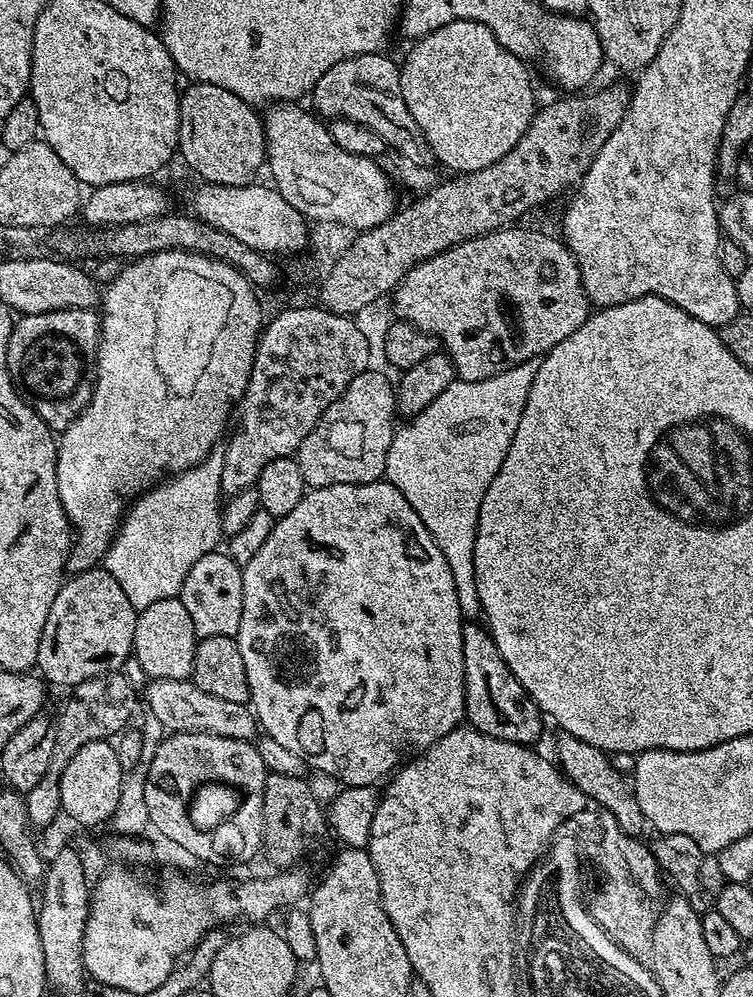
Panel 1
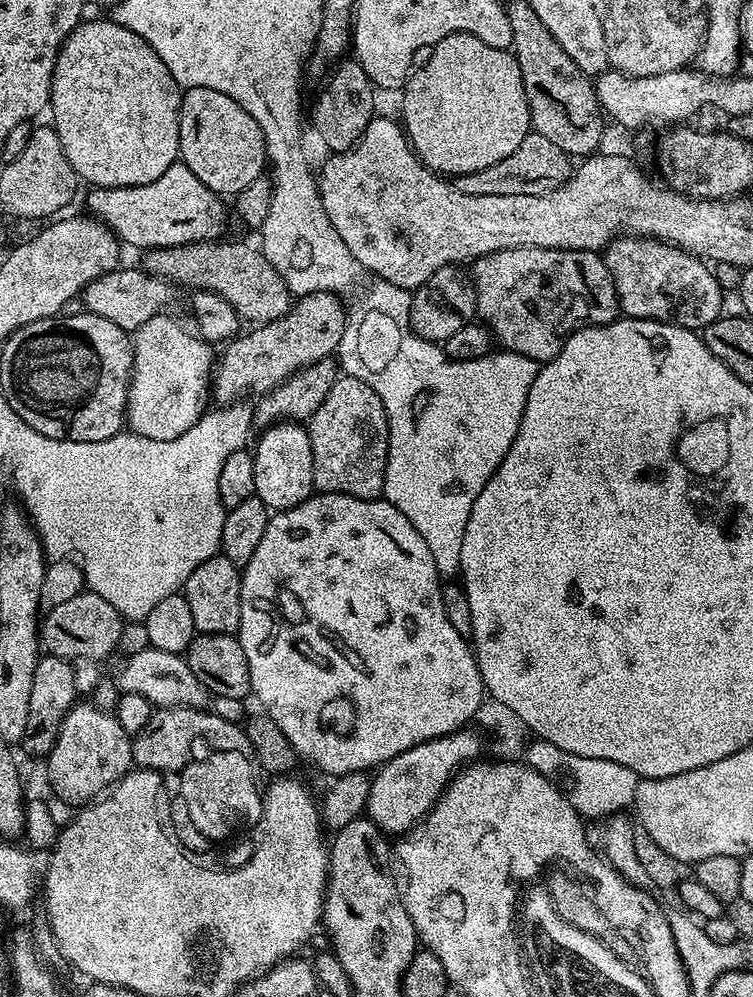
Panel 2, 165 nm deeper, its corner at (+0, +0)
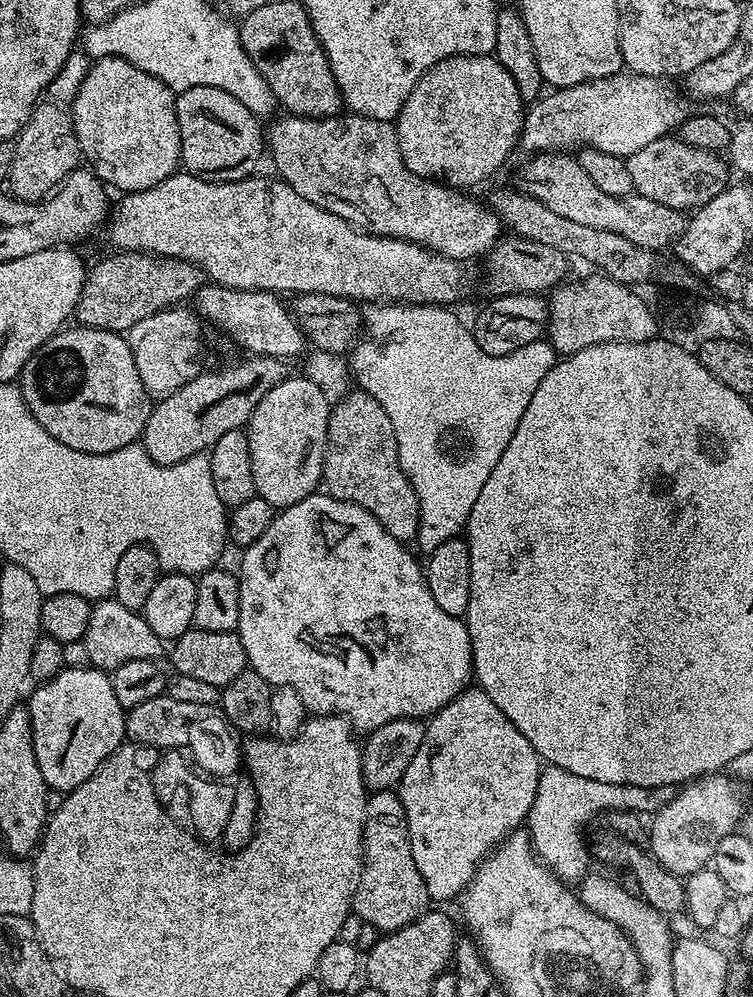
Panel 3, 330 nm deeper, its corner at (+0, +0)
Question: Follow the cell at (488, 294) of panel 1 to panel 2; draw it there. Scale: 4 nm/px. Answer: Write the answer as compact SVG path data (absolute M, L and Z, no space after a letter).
M503 248L492 252L489 256L482 256L471 265L470 283L476 289L476 316L492 333L492 339L505 352L517 352L526 358L537 362L553 360L562 350L564 341L573 336L578 330L590 328L593 324L608 324L617 319L620 312L620 299L616 296L616 287L610 278L610 270L604 265L603 259L595 252L582 250L566 250L565 248Z

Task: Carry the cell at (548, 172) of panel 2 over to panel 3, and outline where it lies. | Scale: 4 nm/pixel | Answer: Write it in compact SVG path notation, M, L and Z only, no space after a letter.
M538 152L535 153L520 168L520 173L516 176L515 187L527 196L533 196L538 202L542 202L546 206L550 206L550 210L554 210L554 214L562 214L562 218L570 218L573 222L579 222L582 226L594 226L594 230L610 230L610 234L620 234L622 238L626 238L630 242L634 242L634 246L642 246L653 250L664 250L673 242L680 239L681 232L684 231L686 225L685 217L677 209L670 206L662 206L658 202L654 202L645 196L637 196L635 194L625 196L611 196L601 190L599 186L590 179L590 174L586 174L586 170L582 170L579 159L575 155L559 152Z

